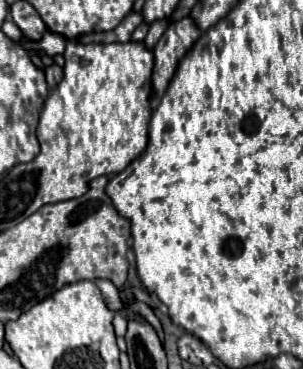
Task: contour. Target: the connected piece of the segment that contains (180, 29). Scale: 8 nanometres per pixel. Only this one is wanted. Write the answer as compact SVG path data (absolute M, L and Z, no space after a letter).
M189 17L179 23L171 23L159 43L153 49L153 73L151 73L151 99L157 99L165 93L177 63L191 49L191 45L201 35L199 29L193 29L193 21Z

